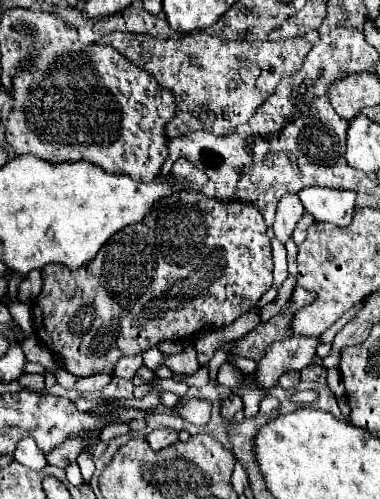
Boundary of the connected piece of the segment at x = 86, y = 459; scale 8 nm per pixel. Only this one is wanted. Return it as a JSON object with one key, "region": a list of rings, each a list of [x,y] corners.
{"region":[[[80,453],[78,459],[76,459],[76,463],[80,465],[80,471],[82,471],[84,481],[90,481],[90,477],[92,477],[92,473],[94,473],[94,463],[92,463],[90,453]]]}

